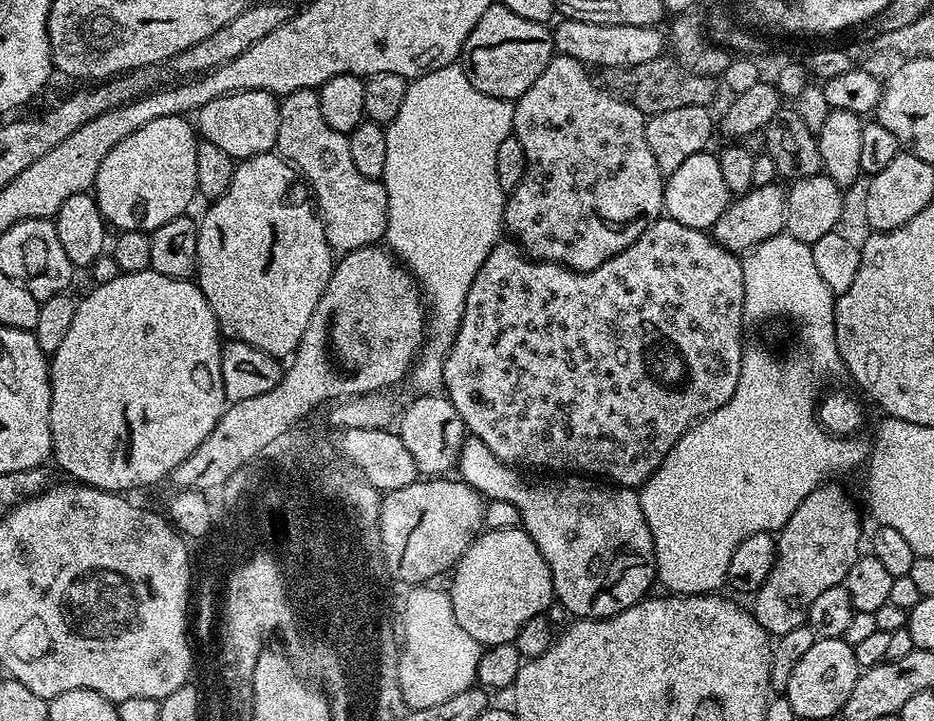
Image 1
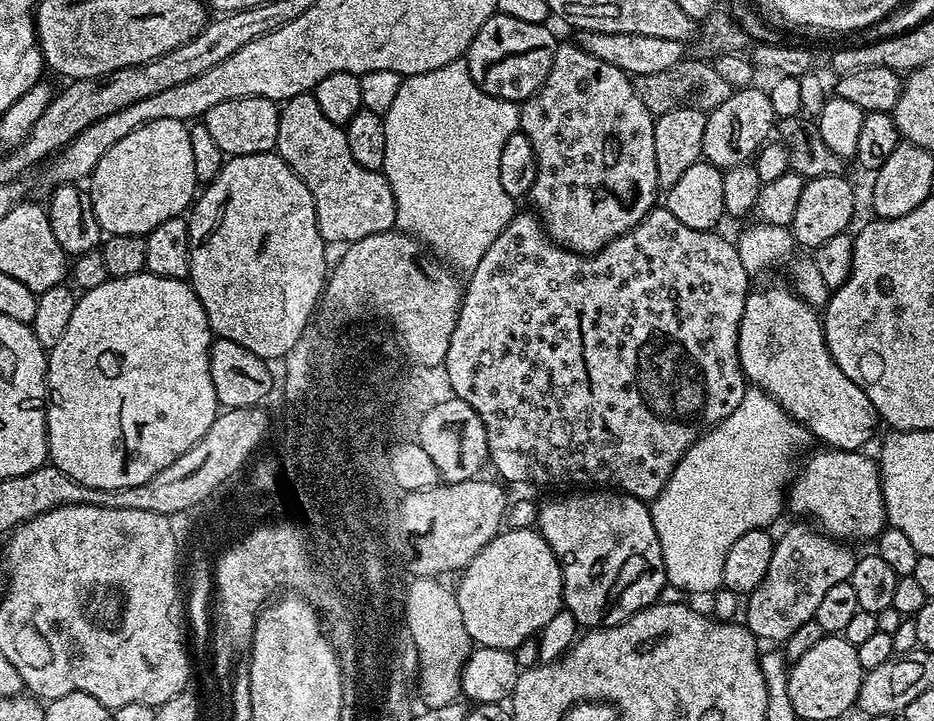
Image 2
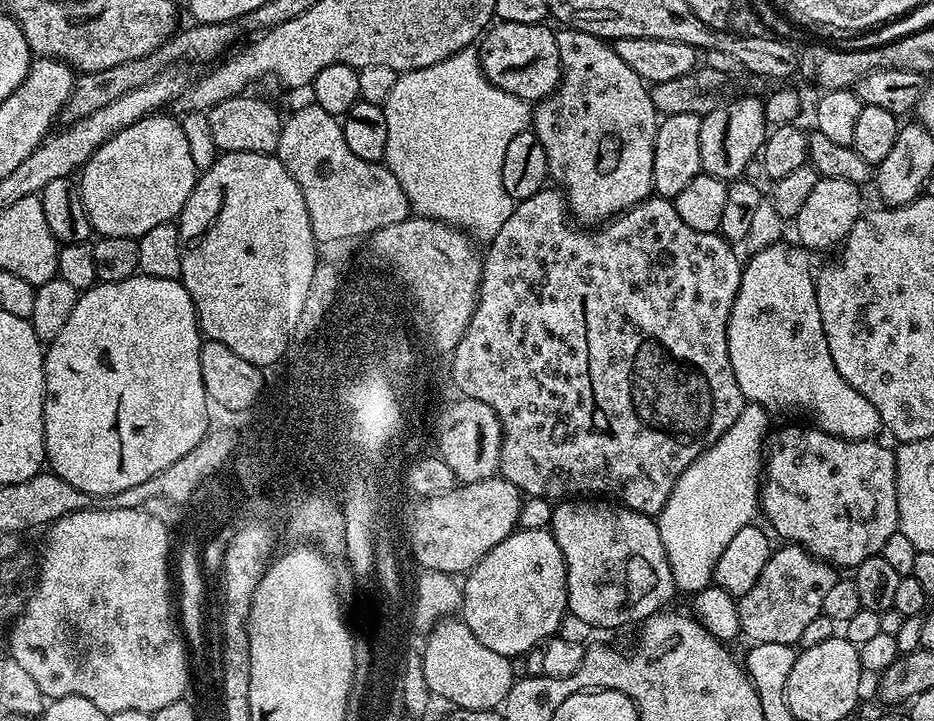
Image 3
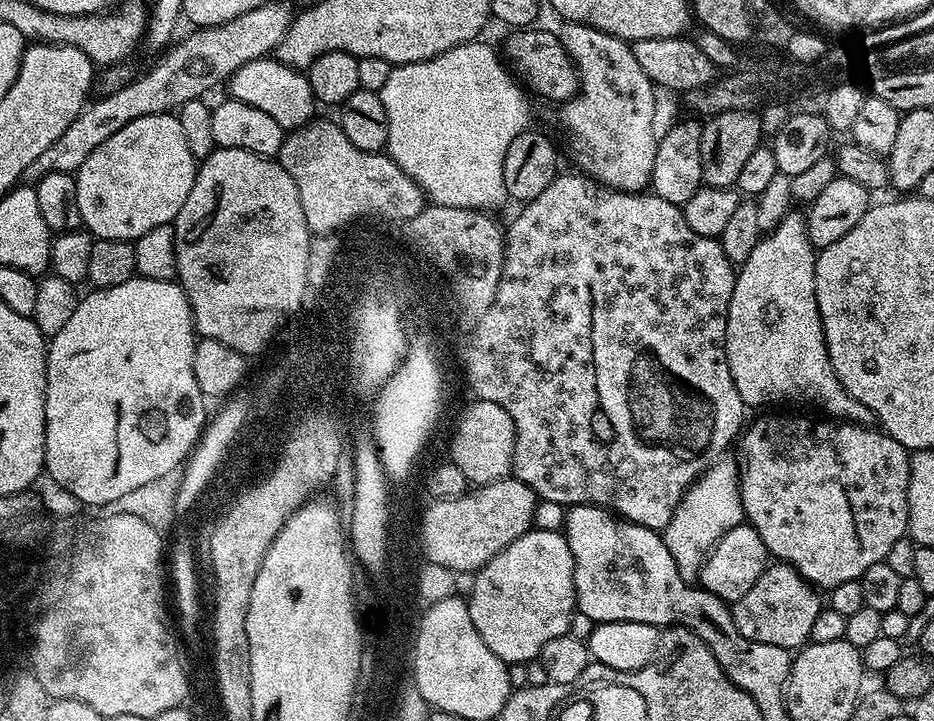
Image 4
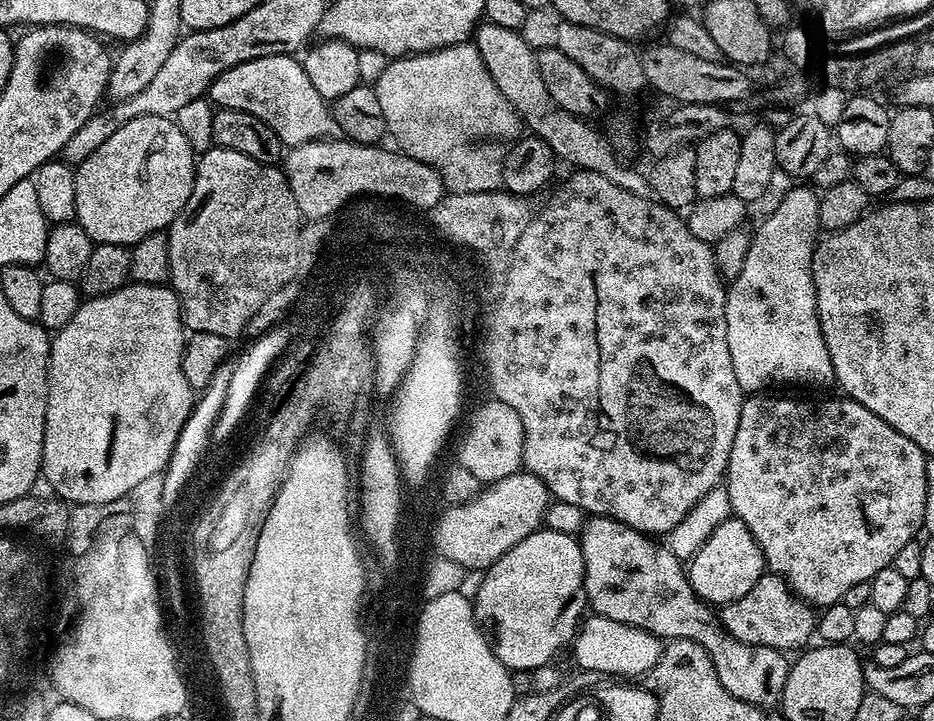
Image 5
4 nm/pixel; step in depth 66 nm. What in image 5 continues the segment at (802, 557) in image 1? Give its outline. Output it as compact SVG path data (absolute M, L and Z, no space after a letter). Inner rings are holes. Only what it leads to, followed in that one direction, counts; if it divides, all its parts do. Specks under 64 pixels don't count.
M775 574L760 576L758 582L754 582L754 586L750 586L746 594L742 594L742 598L723 605L718 615L720 625L731 636L738 638L738 642L750 642L750 646L770 646L781 650L803 649L809 643L807 640L813 639L818 619L817 613Z

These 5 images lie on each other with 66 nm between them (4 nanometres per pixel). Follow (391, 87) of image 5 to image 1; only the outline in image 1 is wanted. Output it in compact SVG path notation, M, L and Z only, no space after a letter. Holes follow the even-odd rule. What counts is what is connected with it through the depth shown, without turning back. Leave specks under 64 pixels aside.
M448 64L442 70L434 70L425 76L417 76L415 80L411 81L406 90L406 98L402 100L402 110L398 110L398 114L386 125L386 170L382 177L388 199L386 244L391 254L412 273L422 293L422 299L430 309L430 315L426 320L426 339L410 369L410 380L413 380L420 387L419 391L424 394L435 393L443 385L444 360L452 349L452 343L458 334L458 326L466 306L466 294L470 294L474 274L478 274L482 262L486 262L486 258L492 253L492 247L498 243L502 236L506 194L502 190L502 186L498 186L496 167L498 166L498 146L502 146L502 142L506 142L506 138L512 135L513 118L513 101L494 98L490 94L482 94L482 90L474 90L474 86L470 86L470 78L466 78L463 67Z

